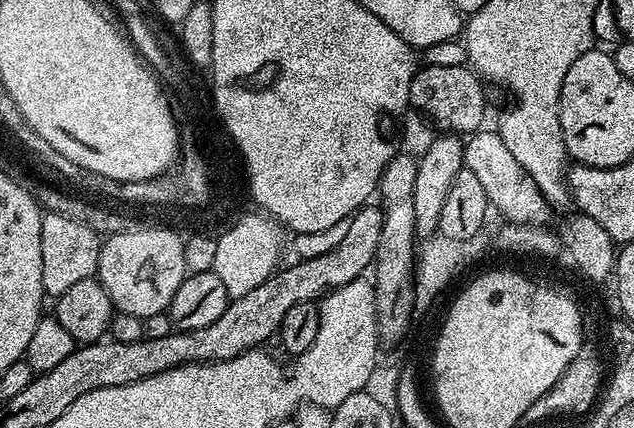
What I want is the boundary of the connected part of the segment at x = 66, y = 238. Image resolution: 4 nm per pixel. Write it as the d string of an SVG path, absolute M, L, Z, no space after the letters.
M44 212L39 223L39 283L42 292L58 295L69 291L73 283L81 283L81 279L95 277L99 271L100 244L100 234L84 221L74 221L73 218L60 213Z

